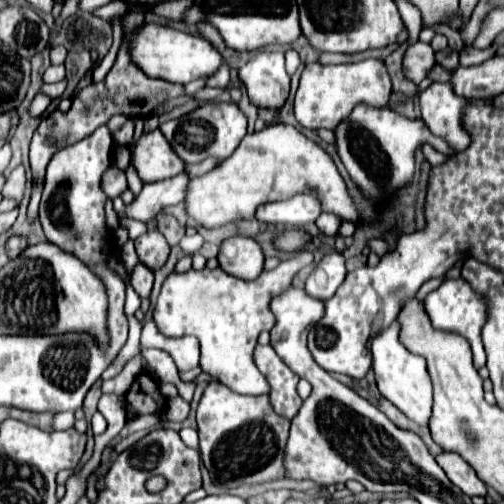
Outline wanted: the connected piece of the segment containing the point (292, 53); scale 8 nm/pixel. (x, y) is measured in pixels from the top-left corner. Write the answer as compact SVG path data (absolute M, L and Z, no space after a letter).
M289 49L285 54L285 67L290 77L296 72L300 64L299 54L295 50Z

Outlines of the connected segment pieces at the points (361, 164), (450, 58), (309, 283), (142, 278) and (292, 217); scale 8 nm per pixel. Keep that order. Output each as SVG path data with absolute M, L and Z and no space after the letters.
M360 104L336 128L336 148L342 164L374 212L386 210L394 194L412 184L416 172L414 152L424 143L429 143L447 156L456 154L443 139L434 136L420 118L408 120L390 108L366 108Z
M450 49L435 54L436 63L444 68L454 71L459 66L459 53Z
M328 252L316 264L306 280L306 292L318 300L328 300L334 296L342 280L346 278L346 258L340 252Z
M138 262L130 274L130 284L136 290L136 294L140 298L148 298L150 290L152 290L152 282L154 282L154 274L148 266L144 266L142 262Z
M294 194L290 200L270 202L258 208L258 220L266 224L302 228L316 222L322 212L322 204L316 194Z

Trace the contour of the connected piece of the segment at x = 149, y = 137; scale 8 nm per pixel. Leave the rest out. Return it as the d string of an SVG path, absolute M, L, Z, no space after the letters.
M160 130L142 134L138 144L132 148L132 160L142 182L158 182L184 172L182 158L176 156L174 148L164 140Z

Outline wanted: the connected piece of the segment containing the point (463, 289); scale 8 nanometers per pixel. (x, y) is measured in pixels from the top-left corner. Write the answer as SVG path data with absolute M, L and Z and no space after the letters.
M464 278L444 280L440 284L440 288L430 292L430 296L424 300L424 308L426 308L426 314L428 314L434 328L446 330L446 332L456 332L470 342L474 358L476 358L476 368L482 368L486 364L486 352L482 346L480 332L488 320L488 304L482 294L478 294Z

